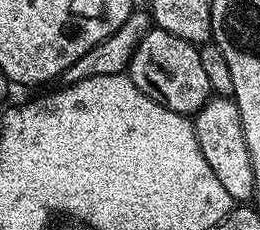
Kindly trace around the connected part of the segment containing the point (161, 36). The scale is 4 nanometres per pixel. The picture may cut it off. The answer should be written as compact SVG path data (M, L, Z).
M154 26L141 38L131 59L129 75L137 90L153 98L153 102L188 118L200 112L213 96L209 78L201 67L199 48L185 42L185 38L177 38L177 34L169 34L169 30Z

